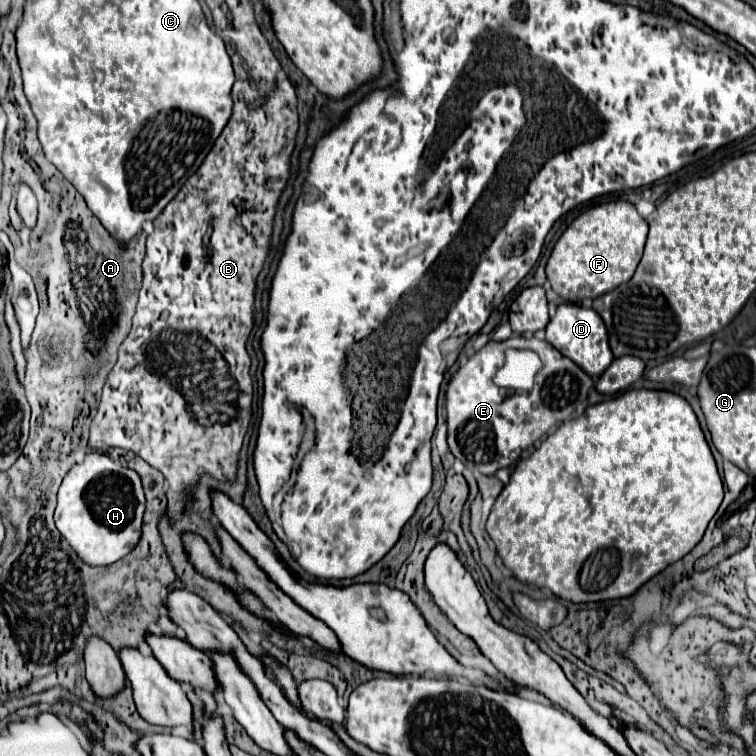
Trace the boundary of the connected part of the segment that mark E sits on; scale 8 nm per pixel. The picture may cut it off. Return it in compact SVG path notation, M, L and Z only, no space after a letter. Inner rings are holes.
M513 335L507 341L489 341L477 351L451 379L447 389L447 425L449 425L449 449L465 463L465 467L483 475L495 475L497 469L509 467L519 461L521 453L539 441L553 425L565 421L577 403L587 399L593 379L573 361L563 357L547 341L535 337ZM507 349L531 349L539 353L543 369L535 377L531 391L519 393L513 389L499 389L493 377L503 365Z

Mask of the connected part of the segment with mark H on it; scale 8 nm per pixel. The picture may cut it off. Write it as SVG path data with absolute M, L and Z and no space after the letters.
M91 451L83 463L69 469L59 487L55 527L87 565L111 565L139 543L145 503L141 477L133 469L115 465L105 453Z

